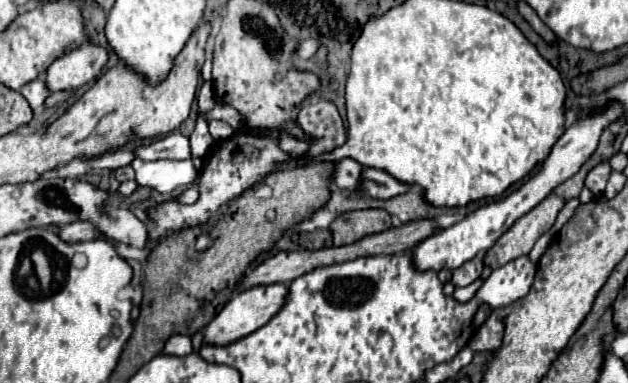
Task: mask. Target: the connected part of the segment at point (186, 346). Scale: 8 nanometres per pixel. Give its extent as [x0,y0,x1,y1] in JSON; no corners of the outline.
[163,335,193,357]

